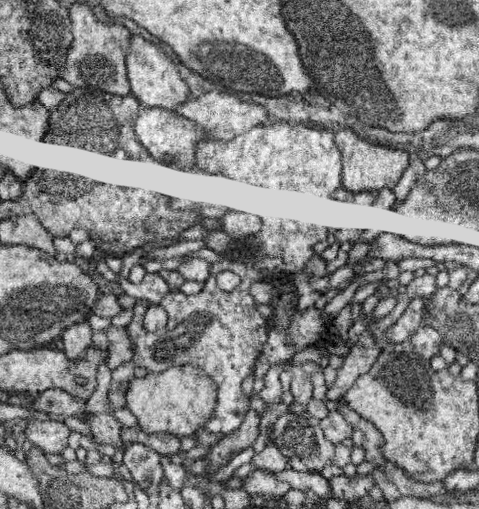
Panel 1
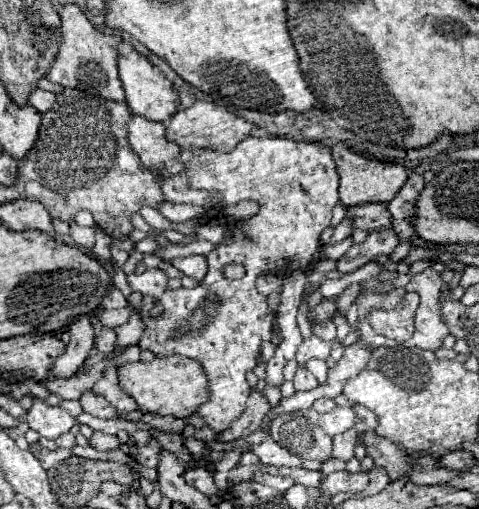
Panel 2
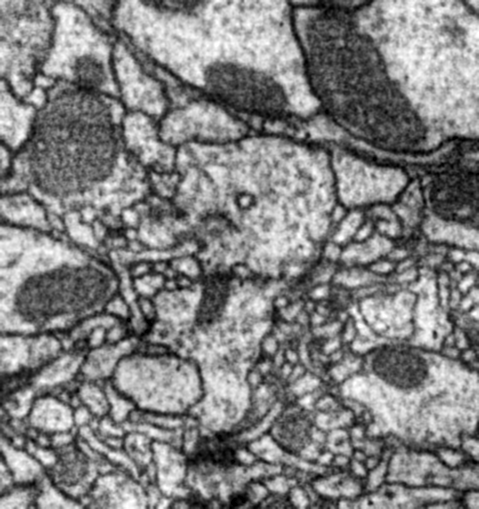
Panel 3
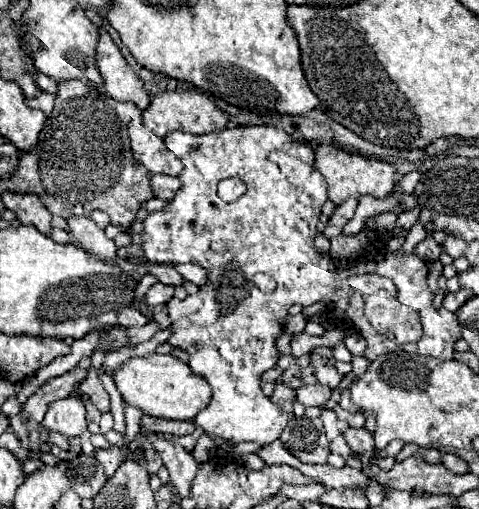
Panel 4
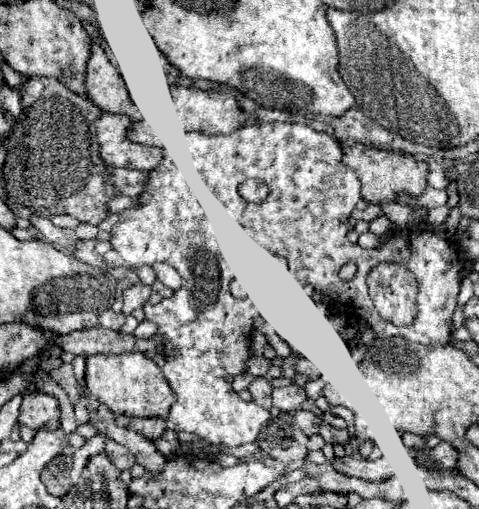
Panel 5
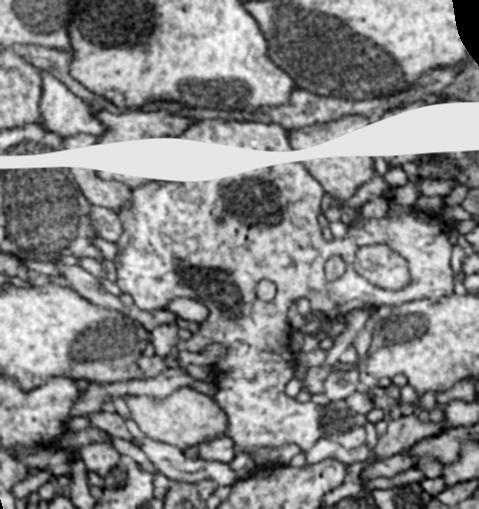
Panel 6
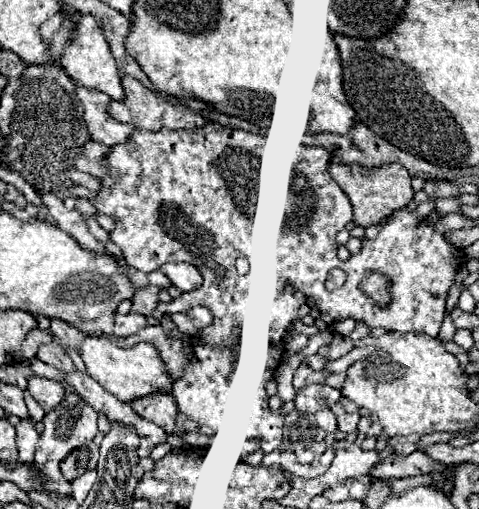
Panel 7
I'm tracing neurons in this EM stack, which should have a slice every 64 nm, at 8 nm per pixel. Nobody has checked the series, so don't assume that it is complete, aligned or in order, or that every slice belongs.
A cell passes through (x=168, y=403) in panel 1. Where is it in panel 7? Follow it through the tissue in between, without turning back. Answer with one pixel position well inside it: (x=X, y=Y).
(x=129, y=374)

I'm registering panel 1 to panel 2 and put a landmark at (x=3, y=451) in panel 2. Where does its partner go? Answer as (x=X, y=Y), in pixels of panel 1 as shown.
(x=1, y=460)

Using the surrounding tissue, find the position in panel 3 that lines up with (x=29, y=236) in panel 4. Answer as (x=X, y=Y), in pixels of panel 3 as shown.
(x=18, y=229)

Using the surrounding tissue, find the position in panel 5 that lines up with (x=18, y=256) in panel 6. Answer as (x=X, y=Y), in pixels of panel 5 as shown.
(x=5, y=199)

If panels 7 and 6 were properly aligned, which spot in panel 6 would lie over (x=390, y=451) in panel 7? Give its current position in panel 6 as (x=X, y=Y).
(x=428, y=409)

